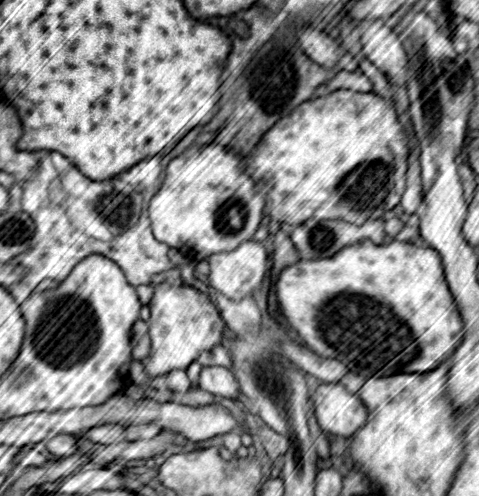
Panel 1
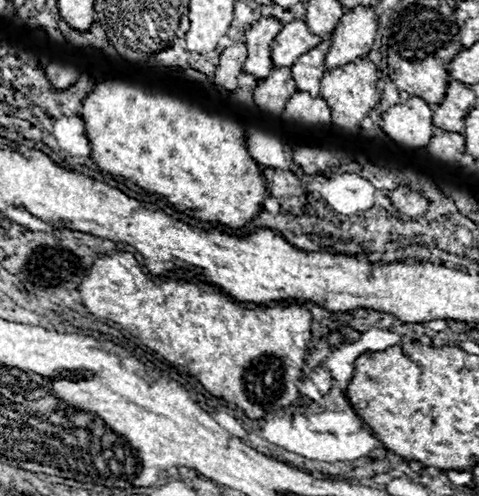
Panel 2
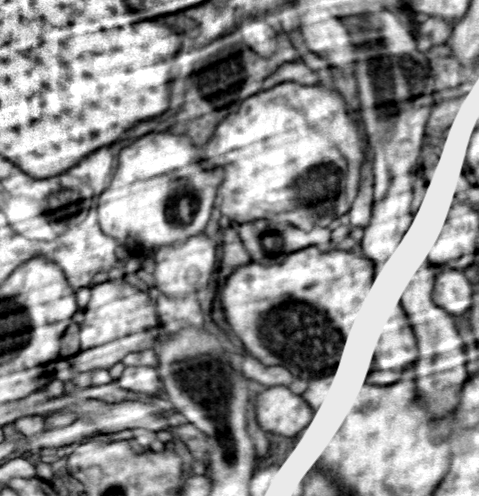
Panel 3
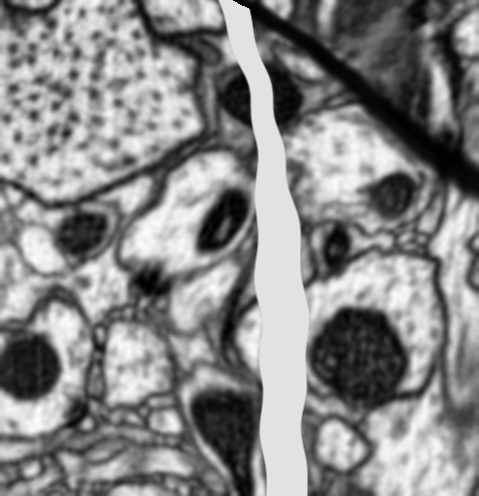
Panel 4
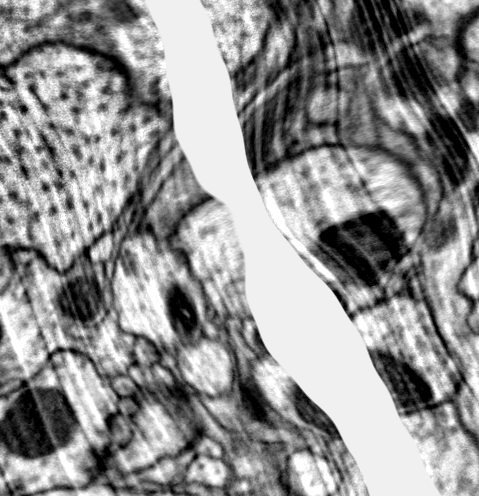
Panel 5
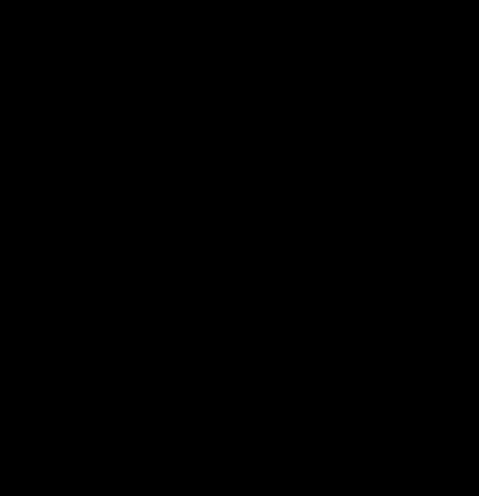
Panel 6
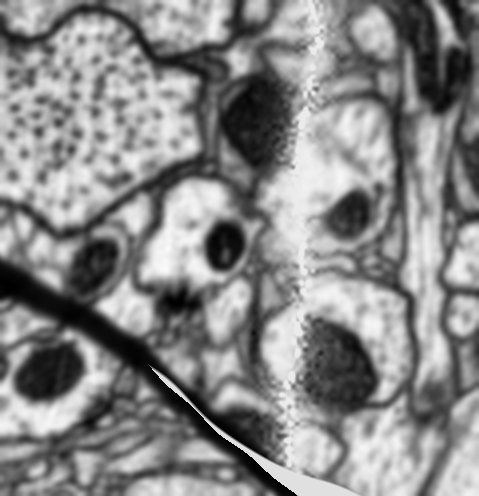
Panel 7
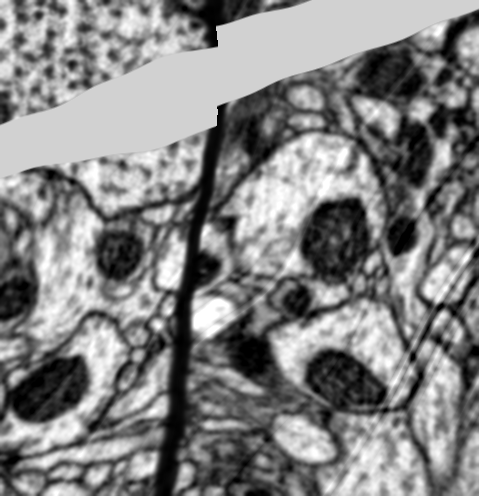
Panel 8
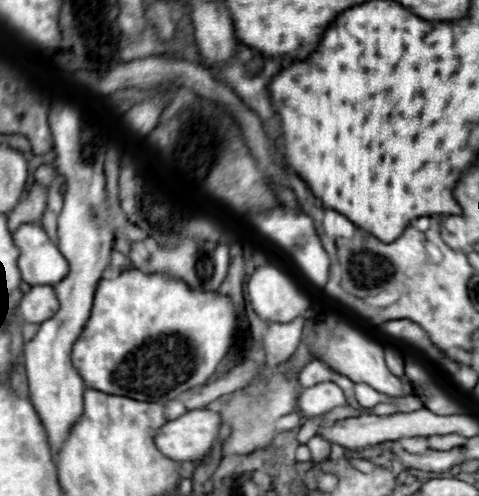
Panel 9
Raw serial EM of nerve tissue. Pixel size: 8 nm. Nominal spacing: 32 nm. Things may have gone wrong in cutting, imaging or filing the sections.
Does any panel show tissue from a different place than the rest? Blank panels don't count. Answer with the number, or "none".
2

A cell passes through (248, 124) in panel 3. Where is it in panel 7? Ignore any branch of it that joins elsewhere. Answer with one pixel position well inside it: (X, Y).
(327, 189)

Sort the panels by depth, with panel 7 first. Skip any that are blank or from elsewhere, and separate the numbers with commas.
7, 4, 3, 1, 9, 5, 8

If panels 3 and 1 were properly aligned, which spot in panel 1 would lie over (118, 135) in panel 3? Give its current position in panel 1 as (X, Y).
(168, 145)

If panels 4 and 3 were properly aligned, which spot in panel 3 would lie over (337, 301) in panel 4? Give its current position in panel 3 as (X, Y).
(282, 285)

